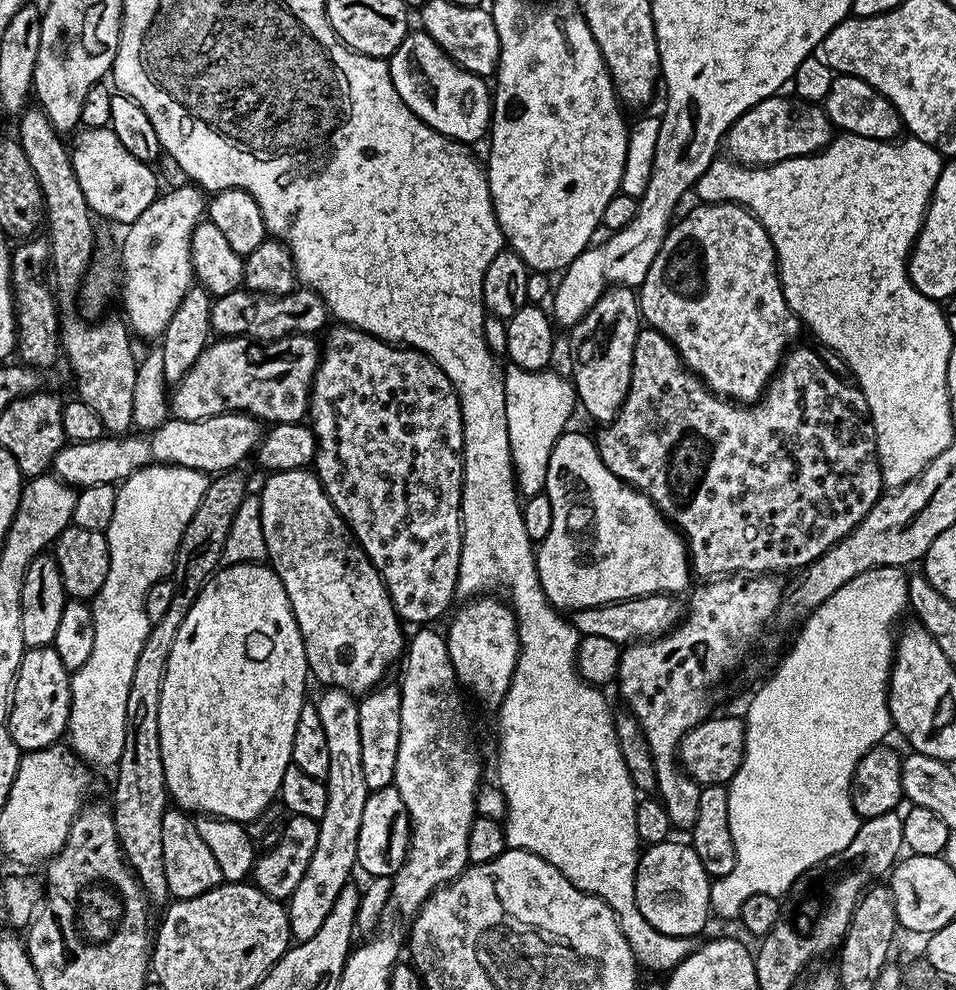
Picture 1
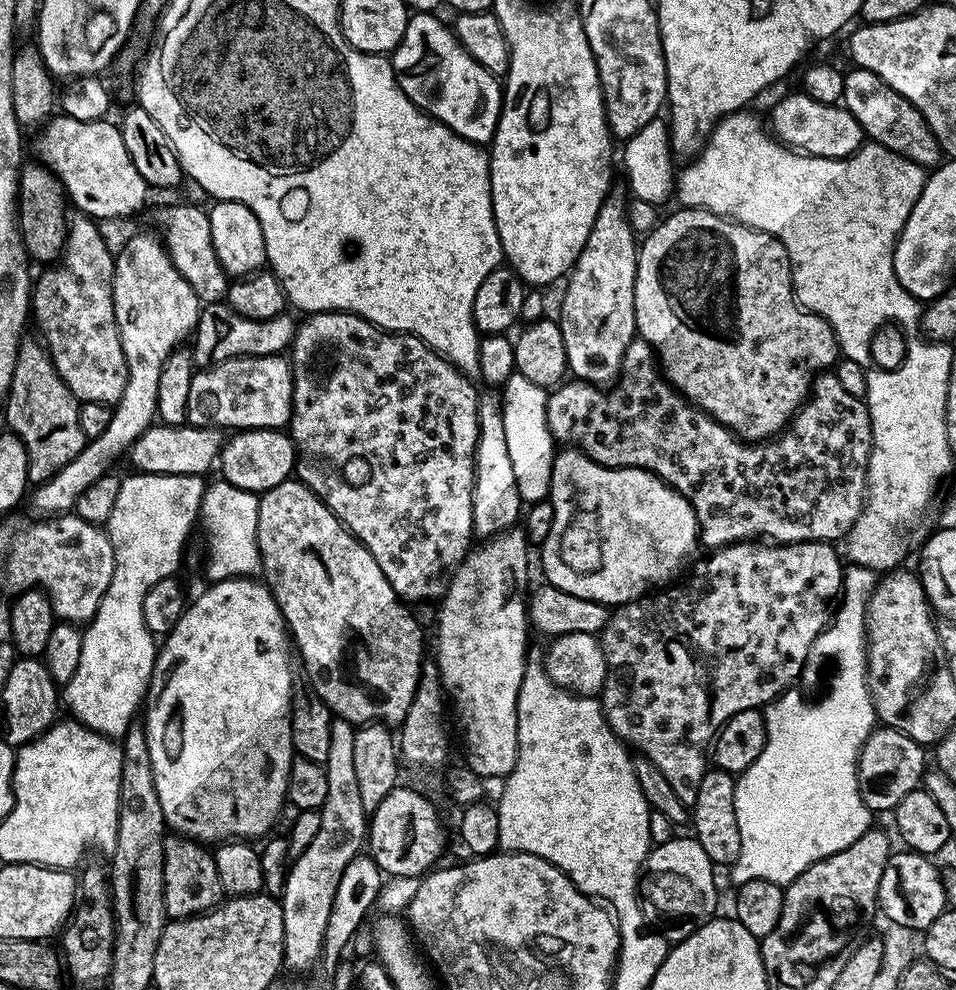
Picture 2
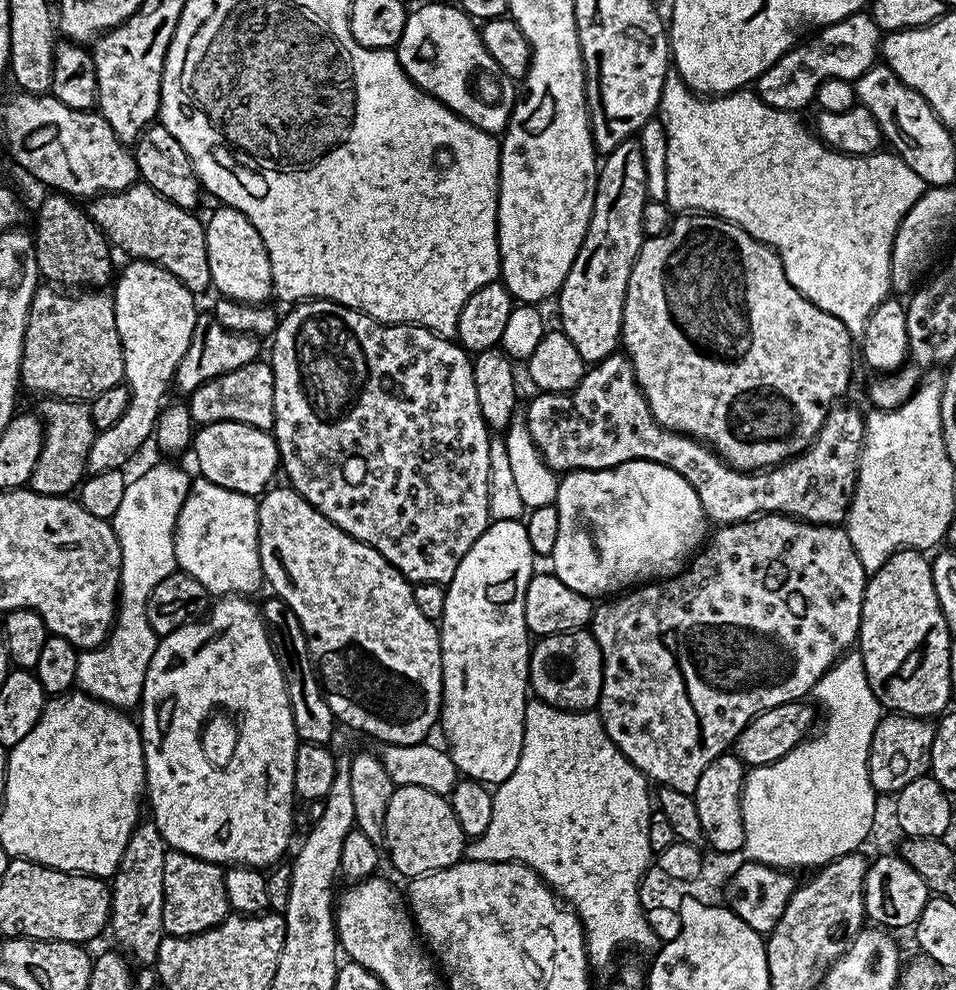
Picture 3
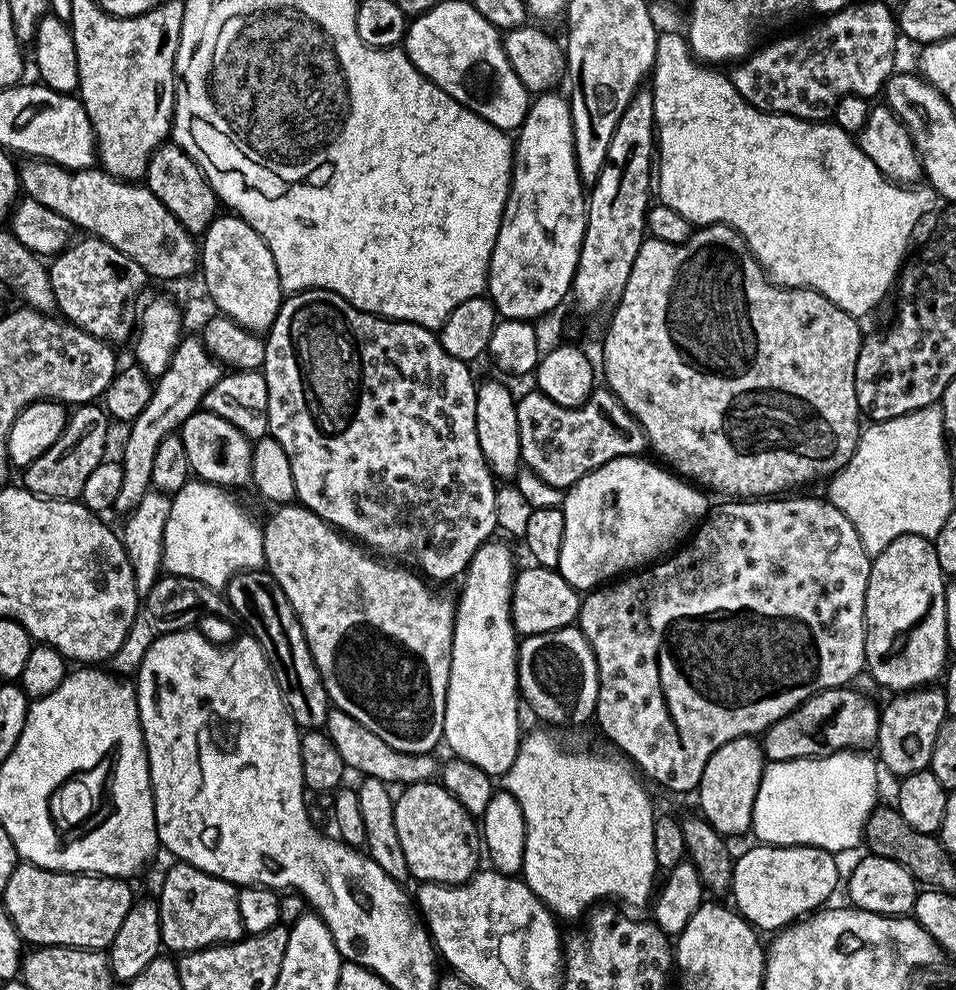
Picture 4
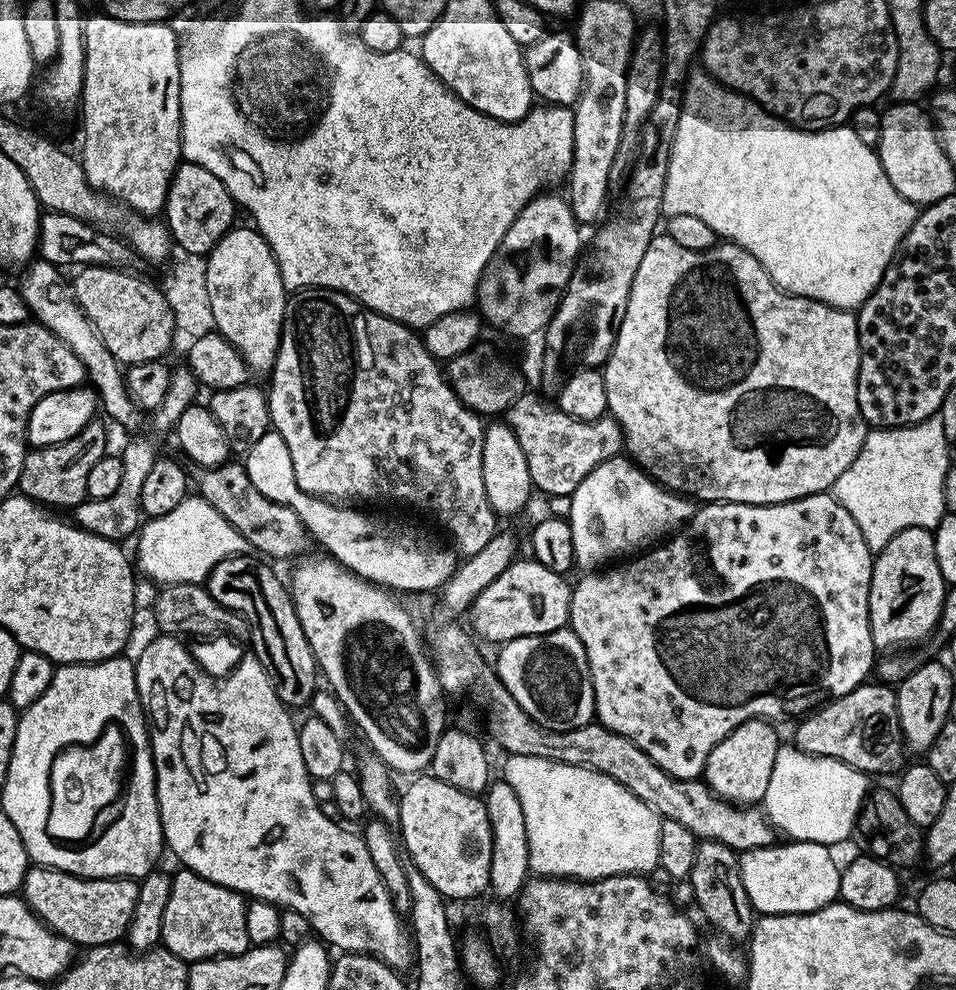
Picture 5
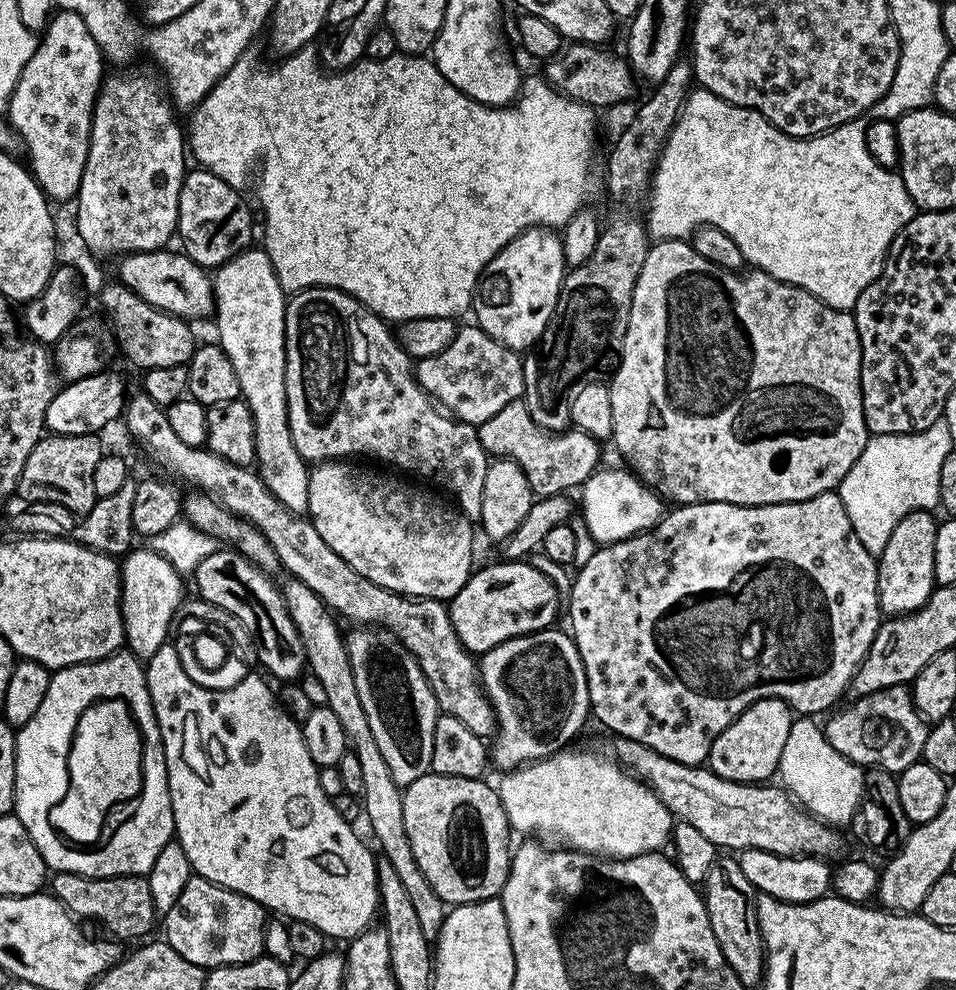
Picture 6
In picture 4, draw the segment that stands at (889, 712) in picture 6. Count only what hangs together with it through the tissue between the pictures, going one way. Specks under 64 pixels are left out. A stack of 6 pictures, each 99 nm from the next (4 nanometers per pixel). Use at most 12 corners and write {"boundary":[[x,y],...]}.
{"boundary":[[822,690],[764,729],[769,761],[871,749],[881,709]]}

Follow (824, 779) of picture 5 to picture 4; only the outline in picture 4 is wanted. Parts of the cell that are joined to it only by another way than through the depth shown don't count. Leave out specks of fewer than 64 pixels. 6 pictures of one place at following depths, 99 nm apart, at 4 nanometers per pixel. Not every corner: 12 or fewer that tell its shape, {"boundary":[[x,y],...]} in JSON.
{"boundary":[[849,750],[771,761],[751,835],[840,854],[878,804]]}

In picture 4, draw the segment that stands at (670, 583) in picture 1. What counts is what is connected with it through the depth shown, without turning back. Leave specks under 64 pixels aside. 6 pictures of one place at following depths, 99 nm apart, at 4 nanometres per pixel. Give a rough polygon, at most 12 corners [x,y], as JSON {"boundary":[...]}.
{"boundary":[[640,456],[567,489],[558,571],[599,588],[659,561],[710,503]]}

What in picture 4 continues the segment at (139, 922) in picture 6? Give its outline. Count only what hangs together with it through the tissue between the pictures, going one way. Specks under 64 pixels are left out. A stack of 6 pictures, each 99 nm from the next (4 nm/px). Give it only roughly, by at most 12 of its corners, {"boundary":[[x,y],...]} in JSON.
{"boundary":[[17,863],[2,907],[33,947],[105,951],[127,879]]}

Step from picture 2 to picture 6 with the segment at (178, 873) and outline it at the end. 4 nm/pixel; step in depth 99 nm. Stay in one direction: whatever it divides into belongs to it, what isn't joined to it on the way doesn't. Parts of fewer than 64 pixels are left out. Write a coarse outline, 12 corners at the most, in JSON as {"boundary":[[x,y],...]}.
{"boundary":[[192,875],[163,939],[205,970],[265,955],[269,913]]}

